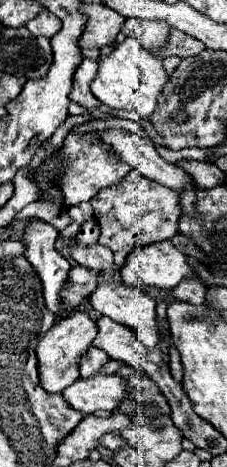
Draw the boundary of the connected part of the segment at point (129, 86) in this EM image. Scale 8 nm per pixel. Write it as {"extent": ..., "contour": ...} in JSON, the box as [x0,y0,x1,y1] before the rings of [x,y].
{"extent":[90,37,168,119],"contour":[[[126,37],[108,57],[100,59],[98,65],[98,73],[90,87],[100,103],[114,111],[136,111],[140,119],[148,119],[154,113],[158,95],[168,83],[168,73],[160,57],[146,51],[136,37]]]}

